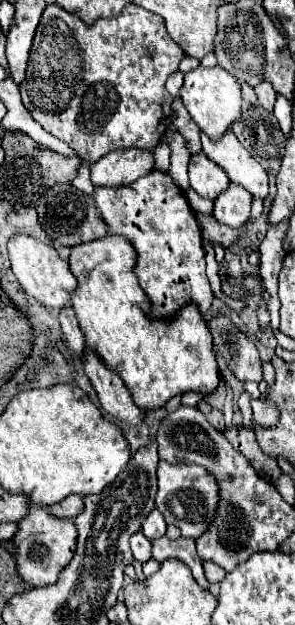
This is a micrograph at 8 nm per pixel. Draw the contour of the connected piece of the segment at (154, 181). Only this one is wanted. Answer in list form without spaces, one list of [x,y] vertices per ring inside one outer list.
[[[152,171],[128,187],[98,187],[96,205],[110,233],[128,239],[138,253],[134,273],[152,303],[152,319],[172,321],[184,305],[196,305],[202,315],[210,309],[214,293],[206,277],[200,223],[170,175]]]

